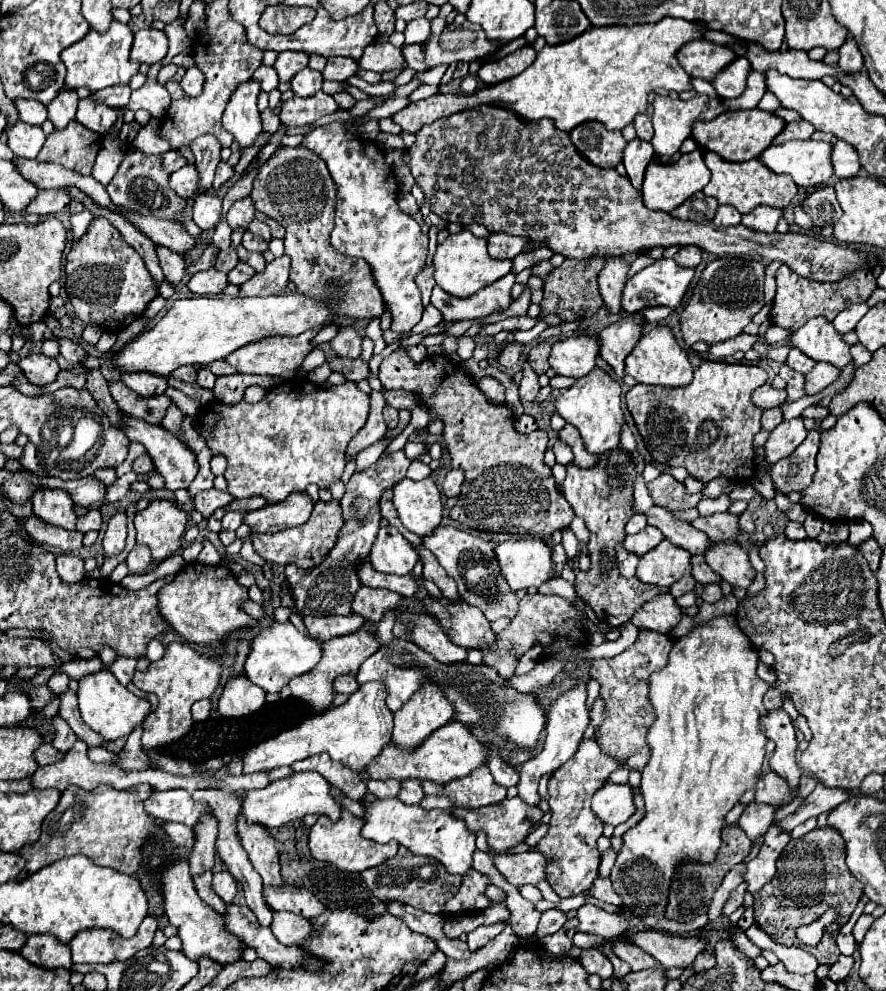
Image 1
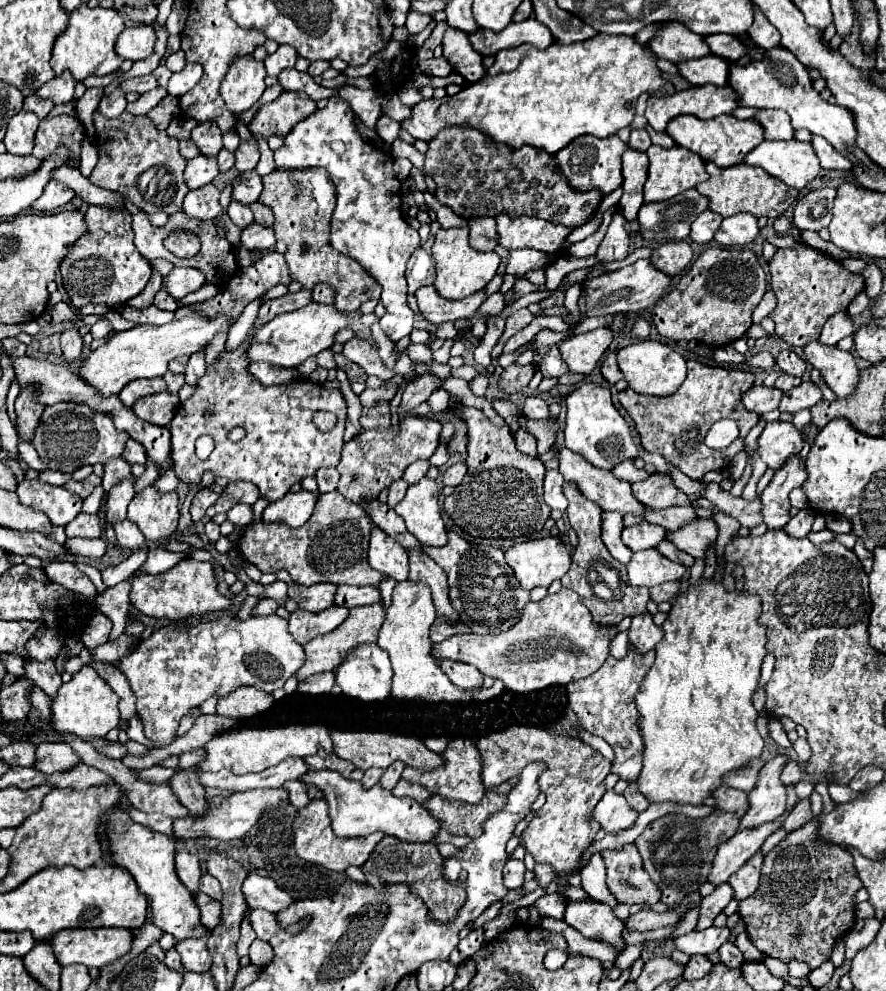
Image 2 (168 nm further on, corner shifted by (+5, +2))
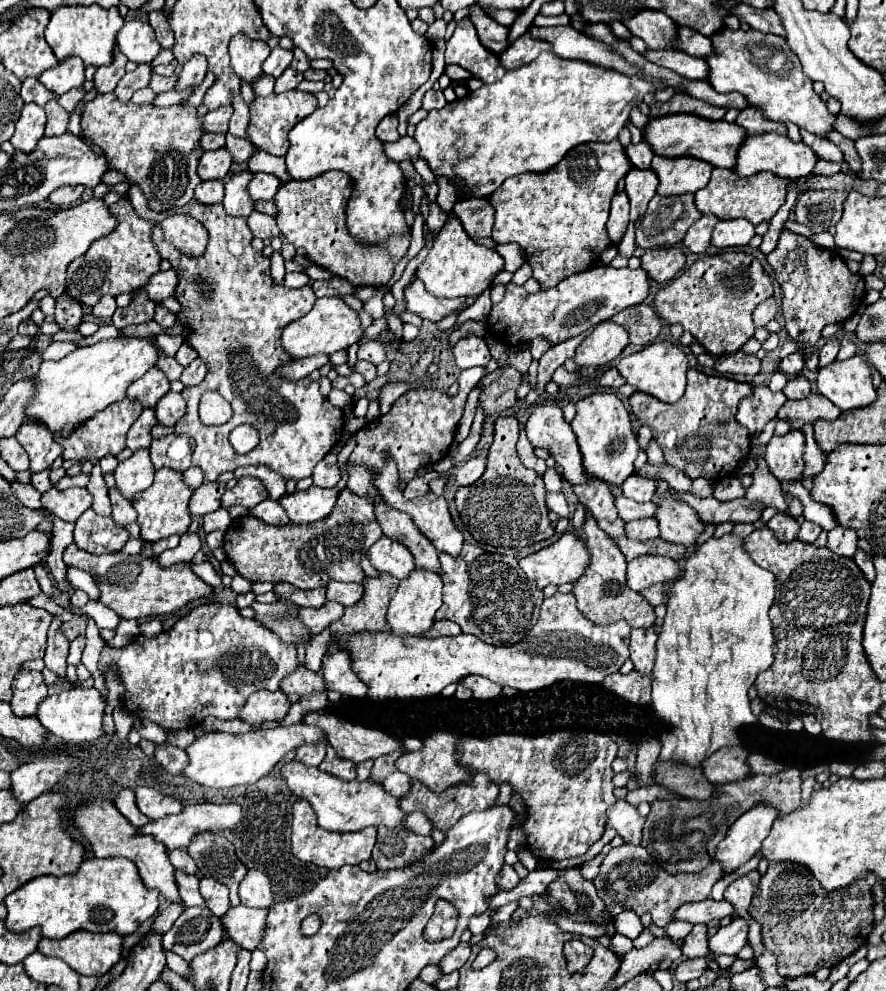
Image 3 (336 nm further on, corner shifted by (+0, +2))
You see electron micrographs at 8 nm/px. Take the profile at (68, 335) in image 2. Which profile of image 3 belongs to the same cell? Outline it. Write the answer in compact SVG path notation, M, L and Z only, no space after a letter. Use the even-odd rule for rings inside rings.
M57 297L55 323L61 327L61 331L71 331L71 333L79 331L79 325L83 323L81 303L69 297Z

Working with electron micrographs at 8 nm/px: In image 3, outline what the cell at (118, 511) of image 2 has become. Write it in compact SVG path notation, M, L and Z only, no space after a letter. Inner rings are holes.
M135 451L133 457L119 463L115 469L115 481L125 499L135 499L137 493L147 489L153 483L153 463L149 451Z

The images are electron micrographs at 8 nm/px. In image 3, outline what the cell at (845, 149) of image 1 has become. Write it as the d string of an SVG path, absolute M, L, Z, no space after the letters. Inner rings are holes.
M801 129L801 137L803 137L803 143L809 145L817 155L819 159L825 159L825 161L835 161L835 163L843 163L843 155L839 151L837 145L833 145L831 141L819 137L819 135L813 135L805 129Z

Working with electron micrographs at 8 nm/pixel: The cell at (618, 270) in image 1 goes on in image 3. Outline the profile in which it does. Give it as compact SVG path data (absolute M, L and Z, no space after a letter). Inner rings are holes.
M617 193L611 203L611 215L607 221L607 231L613 245L619 245L629 223L629 199L625 193Z

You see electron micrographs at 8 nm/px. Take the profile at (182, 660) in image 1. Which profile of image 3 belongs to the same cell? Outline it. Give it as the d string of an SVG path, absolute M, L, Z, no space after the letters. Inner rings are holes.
M205 603L191 609L191 613L181 617L169 631L163 631L153 639L139 635L125 649L105 647L99 659L99 671L105 673L107 665L115 665L123 679L127 689L123 705L131 713L135 713L139 719L149 719L161 725L165 731L177 731L201 723L201 713L217 719L239 717L239 709L253 691L279 691L281 679L291 675L291 671L295 671L301 663L293 643L279 641L279 635L267 631L267 627L255 623L255 619L245 619L237 607L219 605L213 609L213 603Z

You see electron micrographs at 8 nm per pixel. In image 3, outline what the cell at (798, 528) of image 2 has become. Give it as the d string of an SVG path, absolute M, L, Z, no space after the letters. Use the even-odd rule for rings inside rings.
M803 521L803 523L801 523L801 531L799 531L799 539L805 541L805 543L813 543L819 533L821 533L821 527L819 527L817 523Z

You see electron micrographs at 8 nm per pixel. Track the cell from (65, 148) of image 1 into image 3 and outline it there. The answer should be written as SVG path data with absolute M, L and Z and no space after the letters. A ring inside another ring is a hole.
M55 99L45 105L45 113L47 113L47 127L45 127L45 135L47 135L47 137L61 135L61 133L67 131L69 113L63 111L63 107L59 107Z

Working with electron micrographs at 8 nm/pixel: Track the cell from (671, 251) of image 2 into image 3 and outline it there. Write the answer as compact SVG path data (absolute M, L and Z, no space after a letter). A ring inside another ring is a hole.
M659 247L649 249L641 257L641 267L651 275L651 279L663 283L673 279L685 265L685 253L679 247Z

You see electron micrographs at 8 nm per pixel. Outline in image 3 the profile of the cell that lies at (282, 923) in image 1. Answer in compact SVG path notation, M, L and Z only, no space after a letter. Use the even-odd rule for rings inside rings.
M245 905L231 907L221 917L221 923L237 945L253 951L257 949L259 939L263 939L263 931L267 931L267 909L253 909Z

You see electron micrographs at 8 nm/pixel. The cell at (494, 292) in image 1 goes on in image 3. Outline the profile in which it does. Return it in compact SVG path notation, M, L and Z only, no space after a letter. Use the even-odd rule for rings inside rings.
M415 281L415 283L411 283L405 289L405 301L407 301L407 309L409 311L413 311L421 319L429 319L433 323L437 323L443 317L455 313L465 303L463 297L457 297L457 299L439 299L439 297L429 295L425 291L423 281Z

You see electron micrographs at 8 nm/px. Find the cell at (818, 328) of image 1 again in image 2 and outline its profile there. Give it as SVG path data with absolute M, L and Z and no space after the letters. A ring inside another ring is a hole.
M818 341L804 347L806 361L820 371L824 383L834 391L838 399L846 399L856 391L858 385L858 365L852 353L840 351L838 347L826 347Z

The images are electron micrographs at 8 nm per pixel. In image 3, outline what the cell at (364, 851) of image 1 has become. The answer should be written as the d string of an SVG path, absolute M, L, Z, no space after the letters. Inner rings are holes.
M299 799L293 805L293 825L291 825L291 843L293 843L293 855L301 861L315 863L317 867L327 867L327 869L339 869L343 865L359 865L361 861L371 857L377 829L369 827L357 833L331 833L323 831L317 825L315 811L311 811L311 805L305 799Z

